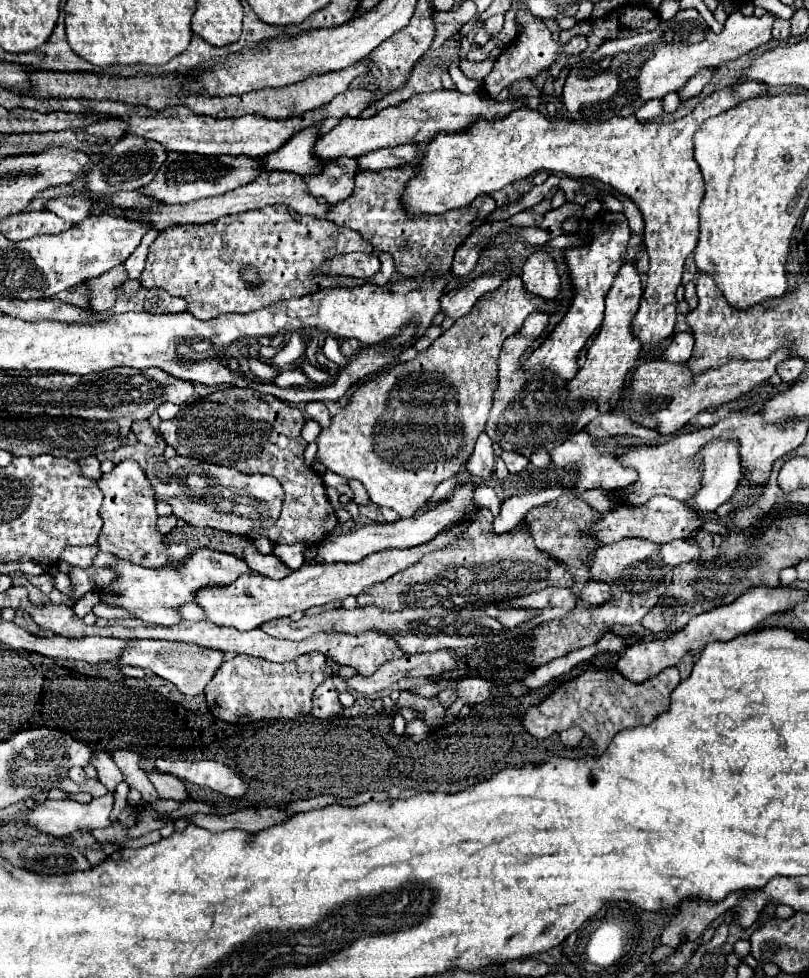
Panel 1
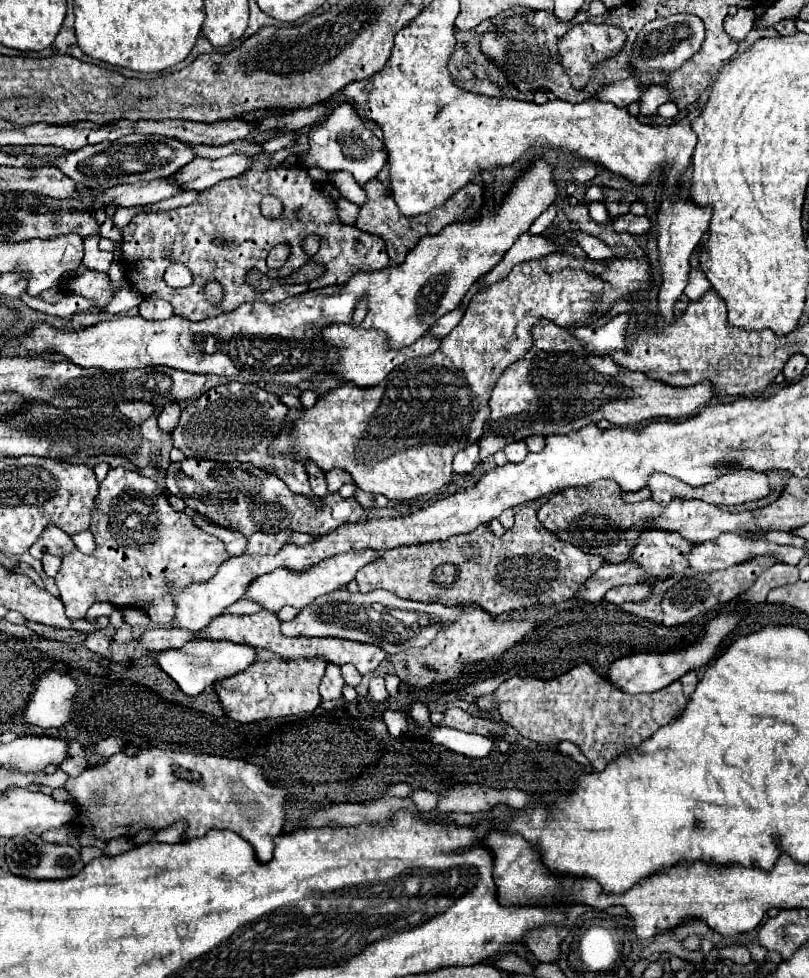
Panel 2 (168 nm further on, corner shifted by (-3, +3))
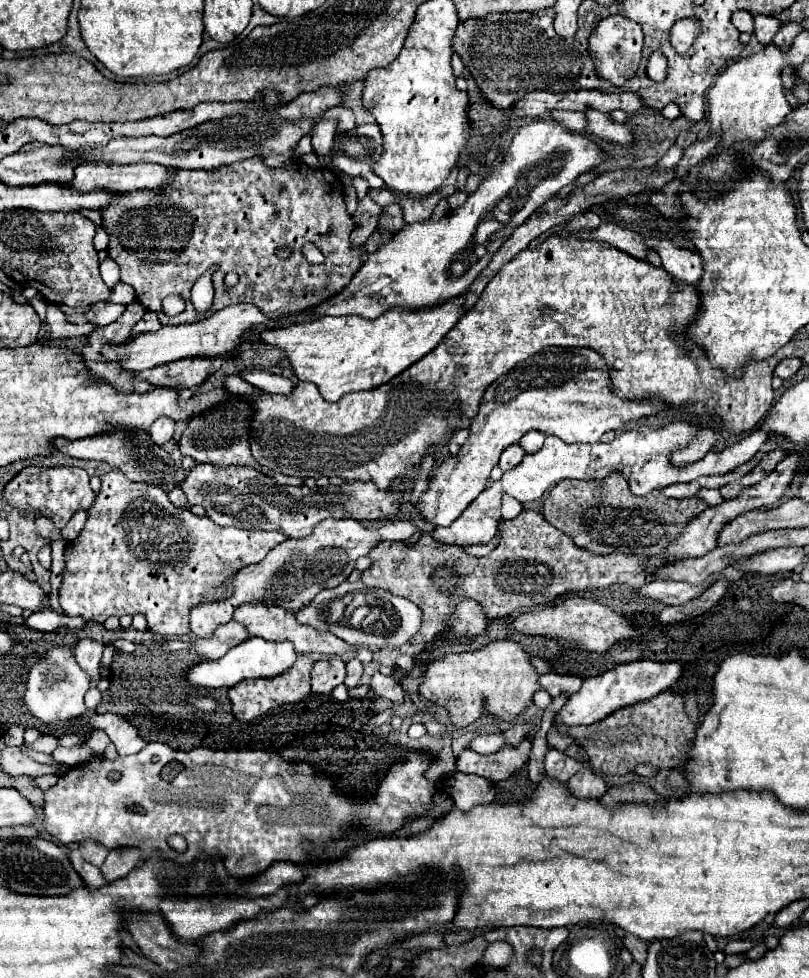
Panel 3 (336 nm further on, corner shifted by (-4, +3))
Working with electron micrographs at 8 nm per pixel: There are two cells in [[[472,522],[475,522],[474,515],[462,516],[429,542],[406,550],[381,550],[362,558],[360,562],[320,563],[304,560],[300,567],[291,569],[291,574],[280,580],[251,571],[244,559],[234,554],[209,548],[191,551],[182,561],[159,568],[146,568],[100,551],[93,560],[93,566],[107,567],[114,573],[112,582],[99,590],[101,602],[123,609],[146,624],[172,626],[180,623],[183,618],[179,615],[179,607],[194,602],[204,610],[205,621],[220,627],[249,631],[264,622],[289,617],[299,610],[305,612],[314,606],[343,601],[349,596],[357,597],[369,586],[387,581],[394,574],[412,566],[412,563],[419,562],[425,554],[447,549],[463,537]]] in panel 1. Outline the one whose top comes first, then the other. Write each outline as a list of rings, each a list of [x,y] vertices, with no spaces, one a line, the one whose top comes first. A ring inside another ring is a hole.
[[[474,515],[462,516],[457,522],[441,530],[429,542],[406,550],[381,550],[362,558],[360,562],[320,563],[315,560],[304,560],[300,567],[291,569],[291,574],[280,580],[273,580],[260,572],[249,570],[245,574],[239,574],[238,578],[228,585],[206,586],[196,591],[193,602],[204,610],[207,622],[239,631],[254,630],[264,622],[289,617],[299,610],[305,612],[314,606],[324,606],[337,600],[343,601],[349,596],[357,597],[369,589],[369,586],[387,581],[394,574],[412,566],[412,563],[419,562],[425,554],[447,549],[463,537],[472,522],[475,522]]]
[[[209,548],[191,551],[182,561],[168,563],[159,568],[146,568],[117,558],[114,554],[100,551],[93,560],[93,566],[107,567],[114,573],[112,582],[99,590],[101,602],[123,609],[125,613],[146,624],[162,626],[172,626],[183,621],[178,612],[179,607],[192,603],[196,591],[206,586],[228,585],[234,582],[239,574],[245,574],[250,570],[244,559]]]

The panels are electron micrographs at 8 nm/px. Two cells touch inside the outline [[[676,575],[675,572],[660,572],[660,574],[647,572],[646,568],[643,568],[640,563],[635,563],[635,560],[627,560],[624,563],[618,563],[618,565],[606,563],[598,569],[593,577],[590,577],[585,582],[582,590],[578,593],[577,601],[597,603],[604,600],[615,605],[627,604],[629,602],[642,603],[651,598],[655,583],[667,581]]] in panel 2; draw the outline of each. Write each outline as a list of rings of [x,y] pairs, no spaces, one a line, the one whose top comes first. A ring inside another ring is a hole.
[[[627,560],[618,565],[606,563],[585,582],[578,593],[577,601],[597,603],[604,600],[605,594],[614,587],[628,584],[655,584],[667,581],[676,575],[675,572],[660,572],[660,574],[647,572],[646,568],[640,563],[635,563],[635,560]]]
[[[628,584],[610,589],[605,594],[604,601],[615,605],[627,603],[642,603],[651,598],[654,584]]]

